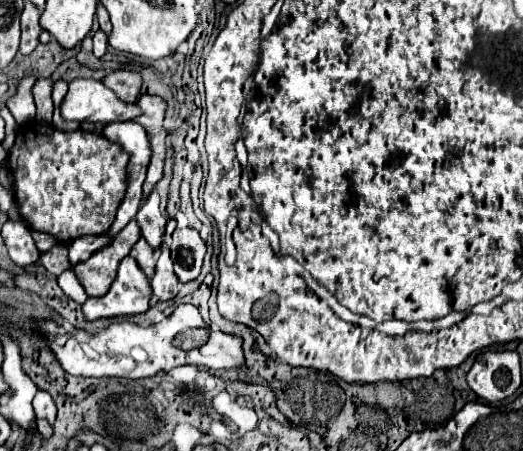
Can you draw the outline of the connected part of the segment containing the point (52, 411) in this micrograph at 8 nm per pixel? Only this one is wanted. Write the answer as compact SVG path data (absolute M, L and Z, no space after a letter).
M38 391L36 393L34 411L36 411L38 419L46 417L50 423L54 423L54 419L56 419L56 403L54 403L54 399L52 399L52 395L48 391Z

